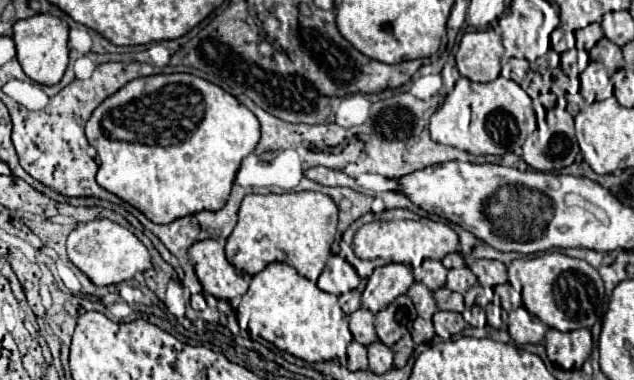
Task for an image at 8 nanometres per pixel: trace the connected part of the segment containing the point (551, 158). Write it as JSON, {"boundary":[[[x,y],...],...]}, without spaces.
{"boundary":[[[556,103],[552,109],[540,107],[538,109],[538,129],[526,139],[526,143],[522,147],[524,149],[522,159],[536,171],[560,171],[560,169],[572,165],[576,155],[580,153],[572,125],[574,125],[574,119],[562,103]]]}

